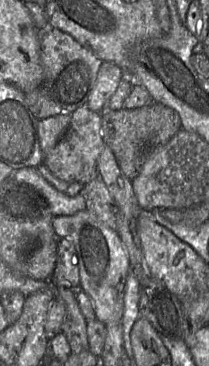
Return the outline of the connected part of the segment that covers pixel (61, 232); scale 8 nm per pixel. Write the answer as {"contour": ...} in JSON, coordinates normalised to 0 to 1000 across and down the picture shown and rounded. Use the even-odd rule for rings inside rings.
{"contour":[[[411,571],[335,590],[258,590],[249,617],[278,653],[321,650],[354,667],[378,730],[378,787],[426,809],[459,872],[502,888],[574,880],[593,855],[617,699],[560,631],[464,601]]]}

